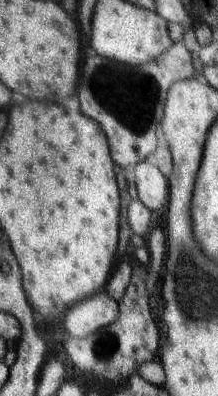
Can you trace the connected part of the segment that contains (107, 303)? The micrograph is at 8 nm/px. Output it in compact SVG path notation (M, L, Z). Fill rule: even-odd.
M105 291L72 305L66 312L64 326L73 338L87 338L118 319L118 303Z

